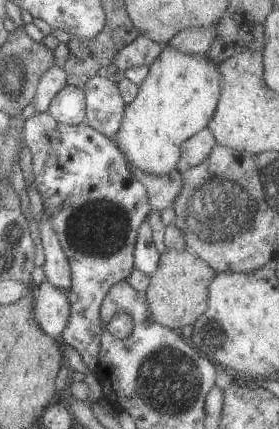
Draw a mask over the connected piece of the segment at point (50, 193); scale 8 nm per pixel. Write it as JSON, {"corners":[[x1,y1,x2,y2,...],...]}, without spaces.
{"corners":[[37,112,24,122,24,140,30,148,28,168,42,193,45,208,50,211,51,223,73,268,73,287,67,294,72,304,72,316,69,326,62,333,62,342,73,347,90,372,97,374,103,355,101,340,105,328,101,308,110,289,121,280,130,278,137,268,135,252,139,230,153,209,149,189,133,175,129,160,118,144,88,124,67,125,58,122,49,112]]}

